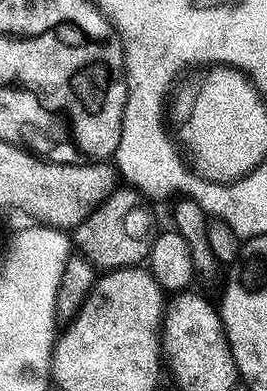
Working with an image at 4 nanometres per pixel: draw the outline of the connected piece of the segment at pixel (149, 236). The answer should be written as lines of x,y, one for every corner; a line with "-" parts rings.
131,185
120,186
83,224
74,228
74,242
98,268
138,267
151,252
157,234
155,211
150,205
148,196
143,192

